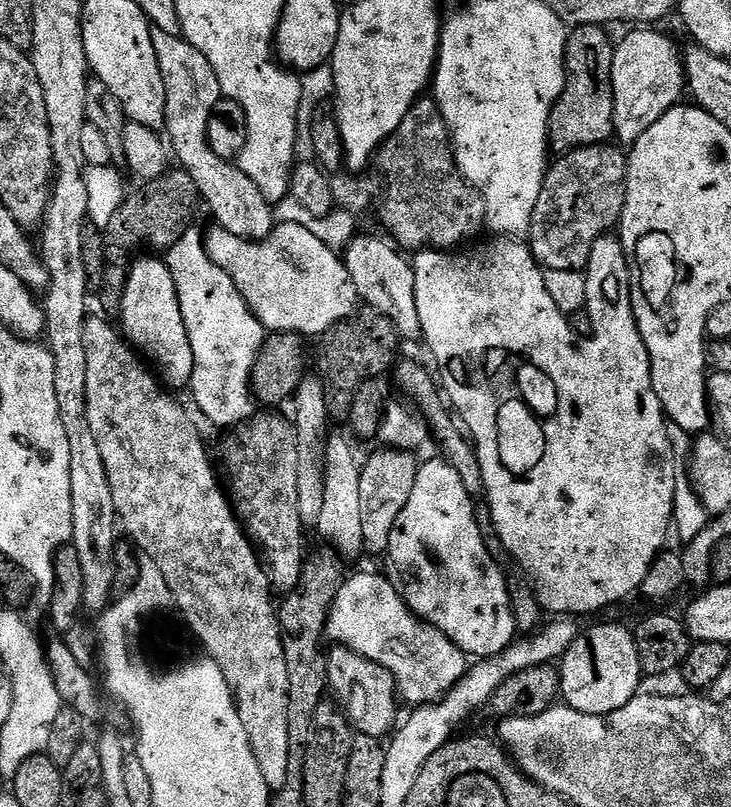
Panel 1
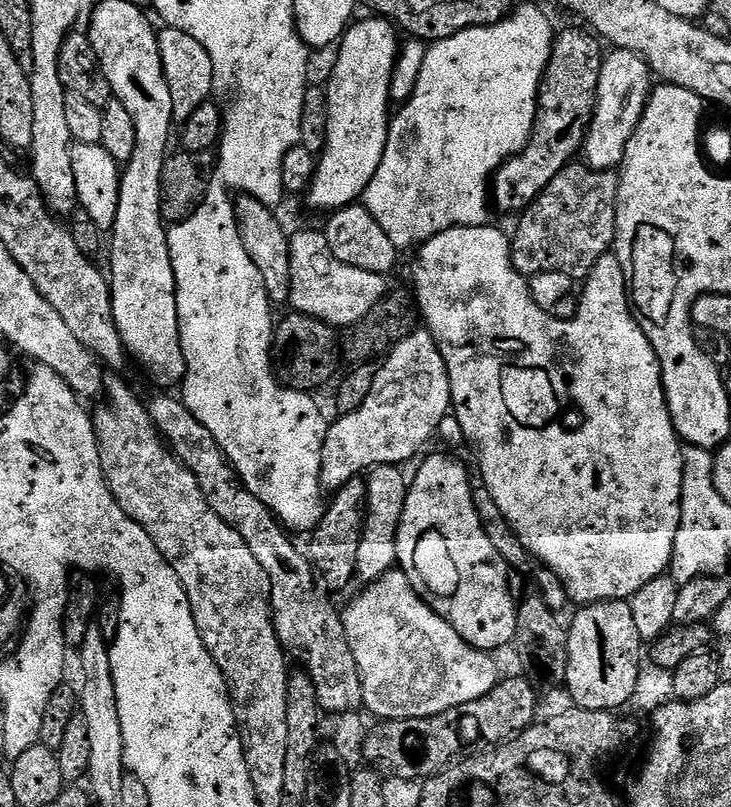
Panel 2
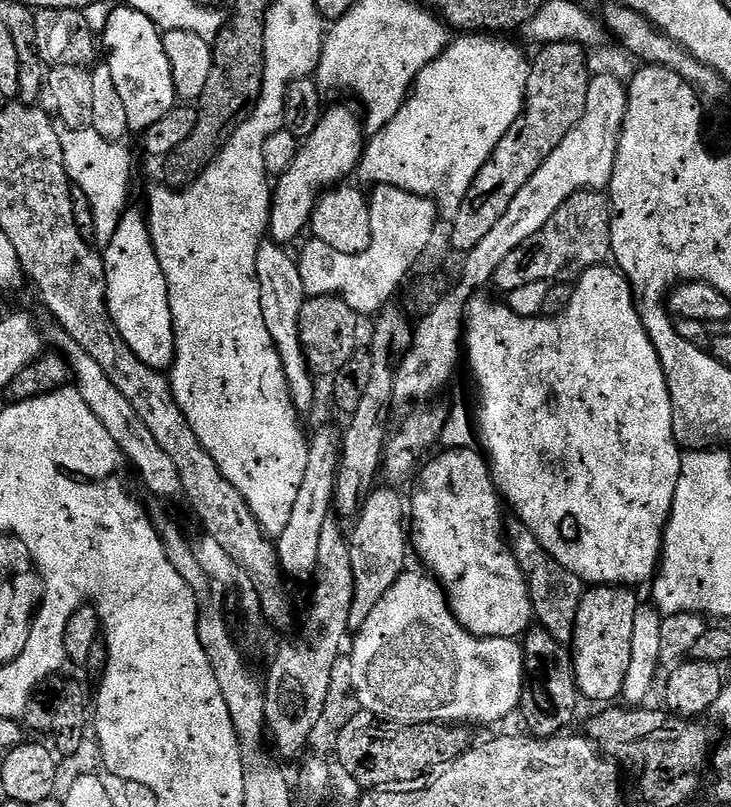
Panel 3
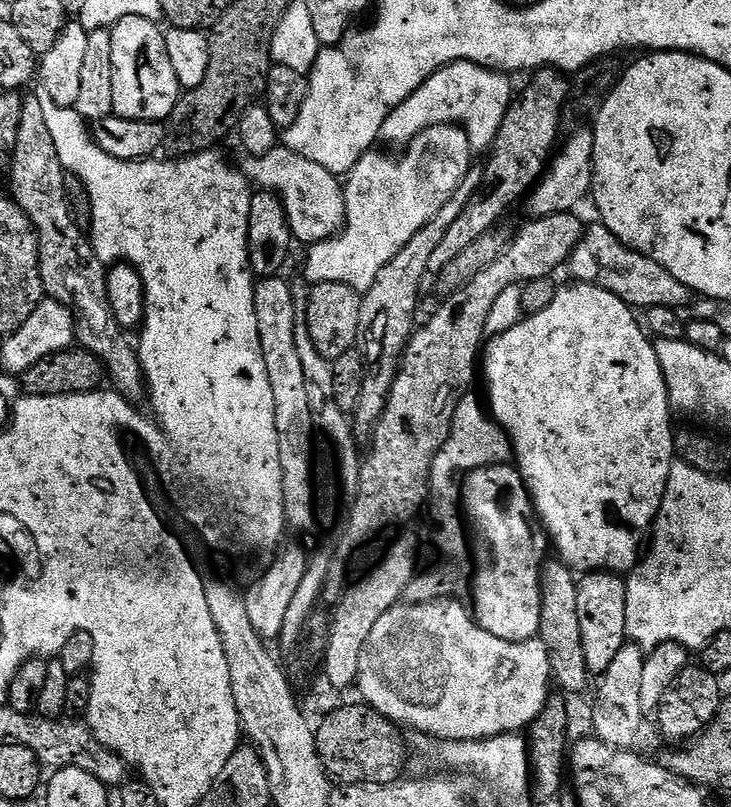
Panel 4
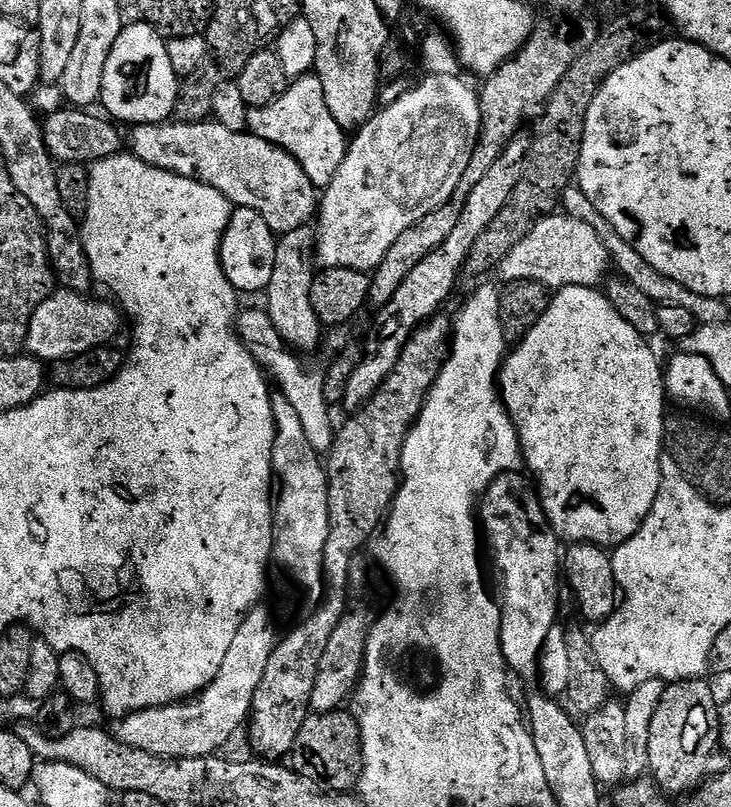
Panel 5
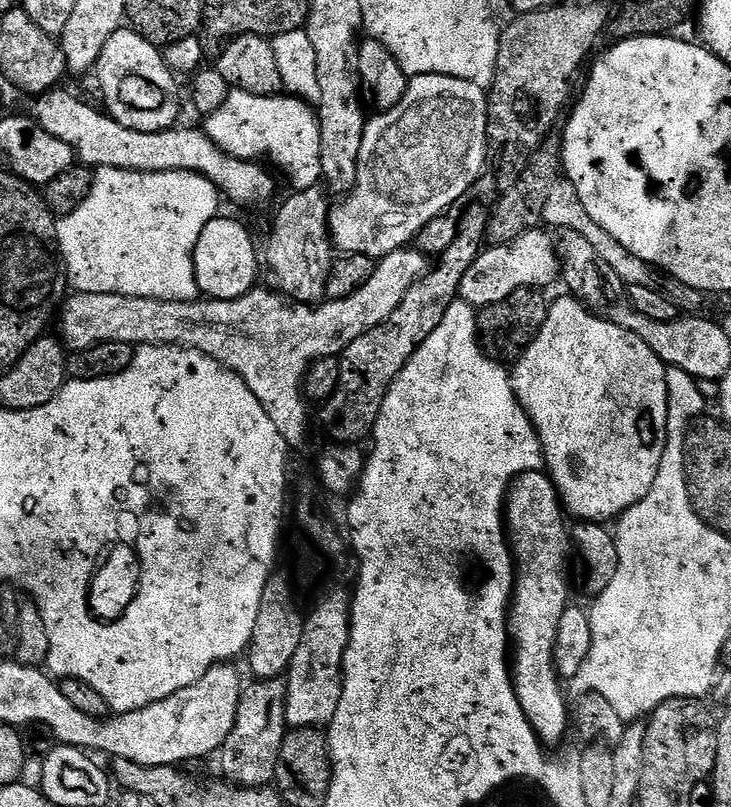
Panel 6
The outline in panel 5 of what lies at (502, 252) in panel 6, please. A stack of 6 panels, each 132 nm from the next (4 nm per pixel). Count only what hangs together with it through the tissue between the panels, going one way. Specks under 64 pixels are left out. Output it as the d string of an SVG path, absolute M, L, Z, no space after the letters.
M553 214L542 217L534 230L530 230L530 234L526 234L526 238L522 238L506 258L502 258L498 276L504 282L533 280L550 290L570 286L596 288L599 280L603 281L609 275L608 268L610 270L608 250L593 226L567 214Z

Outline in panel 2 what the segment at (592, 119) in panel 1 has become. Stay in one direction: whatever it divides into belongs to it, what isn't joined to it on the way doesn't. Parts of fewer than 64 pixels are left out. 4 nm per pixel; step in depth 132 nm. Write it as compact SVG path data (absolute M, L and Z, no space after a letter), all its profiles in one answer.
M572 28L555 37L551 62L540 85L537 117L528 145L519 156L506 161L493 177L492 200L504 212L518 214L529 207L549 182L579 155L594 115L597 80L606 57L604 52L600 53L601 41L582 30Z

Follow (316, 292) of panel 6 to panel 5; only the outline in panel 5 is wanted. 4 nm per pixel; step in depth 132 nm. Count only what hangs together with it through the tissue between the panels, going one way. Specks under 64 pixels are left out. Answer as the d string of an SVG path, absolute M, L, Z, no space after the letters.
M306 227L283 233L276 246L274 274L270 277L270 286L266 289L266 311L285 345L300 354L312 352L320 344L322 325L310 298L310 286L314 286L317 271L315 231Z

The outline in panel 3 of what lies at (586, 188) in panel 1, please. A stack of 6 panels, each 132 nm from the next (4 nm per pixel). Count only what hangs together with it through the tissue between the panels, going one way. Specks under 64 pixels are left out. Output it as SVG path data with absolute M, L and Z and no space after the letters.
M585 190L575 193L564 204L558 206L553 217L540 232L522 242L517 249L497 268L494 284L505 294L528 284L549 282L548 280L575 281L588 268L605 263L610 256L610 208L599 191Z

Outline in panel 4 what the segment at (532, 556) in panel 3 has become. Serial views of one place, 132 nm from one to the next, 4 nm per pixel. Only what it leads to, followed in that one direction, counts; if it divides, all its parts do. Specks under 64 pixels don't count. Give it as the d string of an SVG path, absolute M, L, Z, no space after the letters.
M558 558L541 563L540 577L540 624L539 639L550 656L553 681L570 694L580 694L592 681L582 647L582 634L577 610L578 583L575 573Z

